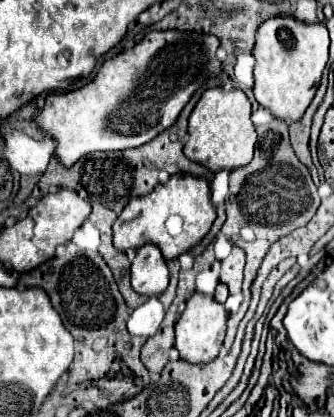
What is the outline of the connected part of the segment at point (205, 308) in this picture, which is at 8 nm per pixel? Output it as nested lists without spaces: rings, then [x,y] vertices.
[[[194,293],[176,323],[176,349],[180,351],[180,357],[188,363],[208,363],[212,361],[224,341],[226,335],[226,309],[220,305],[212,295]]]

